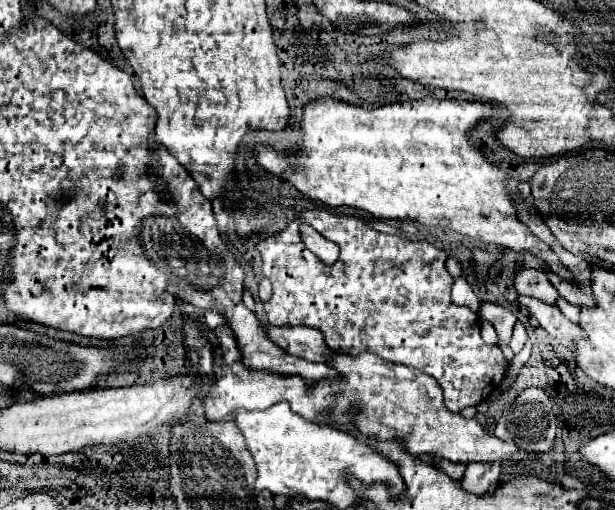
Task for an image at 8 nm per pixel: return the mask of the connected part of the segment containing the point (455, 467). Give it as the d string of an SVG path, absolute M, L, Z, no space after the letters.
M438 458L438 460L434 460L434 462L436 462L436 466L438 466L440 470L444 470L450 478L460 480L460 478L464 476L466 464L460 464L460 462L450 462L450 460L442 460L442 458Z

